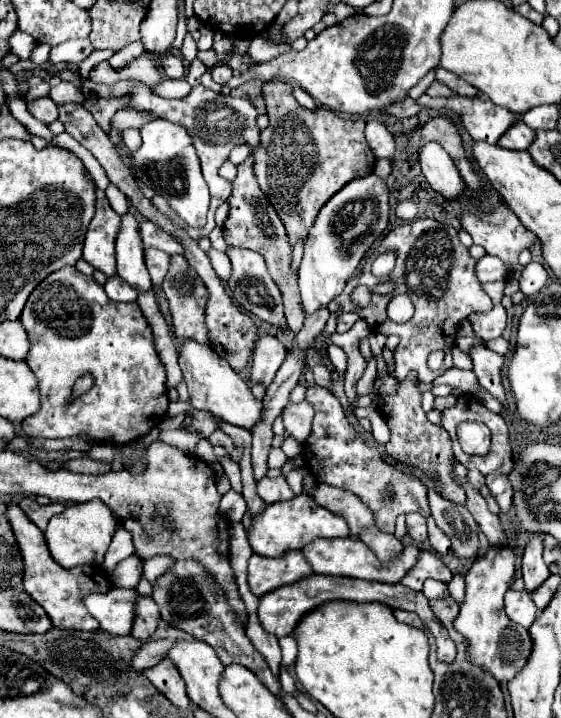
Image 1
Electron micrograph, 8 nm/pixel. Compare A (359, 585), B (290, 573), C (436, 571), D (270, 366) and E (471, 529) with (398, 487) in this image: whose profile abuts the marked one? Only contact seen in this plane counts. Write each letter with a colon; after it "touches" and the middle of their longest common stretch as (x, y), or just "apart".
A: apart
B: apart
C: apart
D: apart
E: touches (428, 502)

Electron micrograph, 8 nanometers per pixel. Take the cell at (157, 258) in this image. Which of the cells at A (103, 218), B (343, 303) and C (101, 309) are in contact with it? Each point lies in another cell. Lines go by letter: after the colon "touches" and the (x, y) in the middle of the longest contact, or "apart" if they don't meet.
A: apart
B: apart
C: apart

